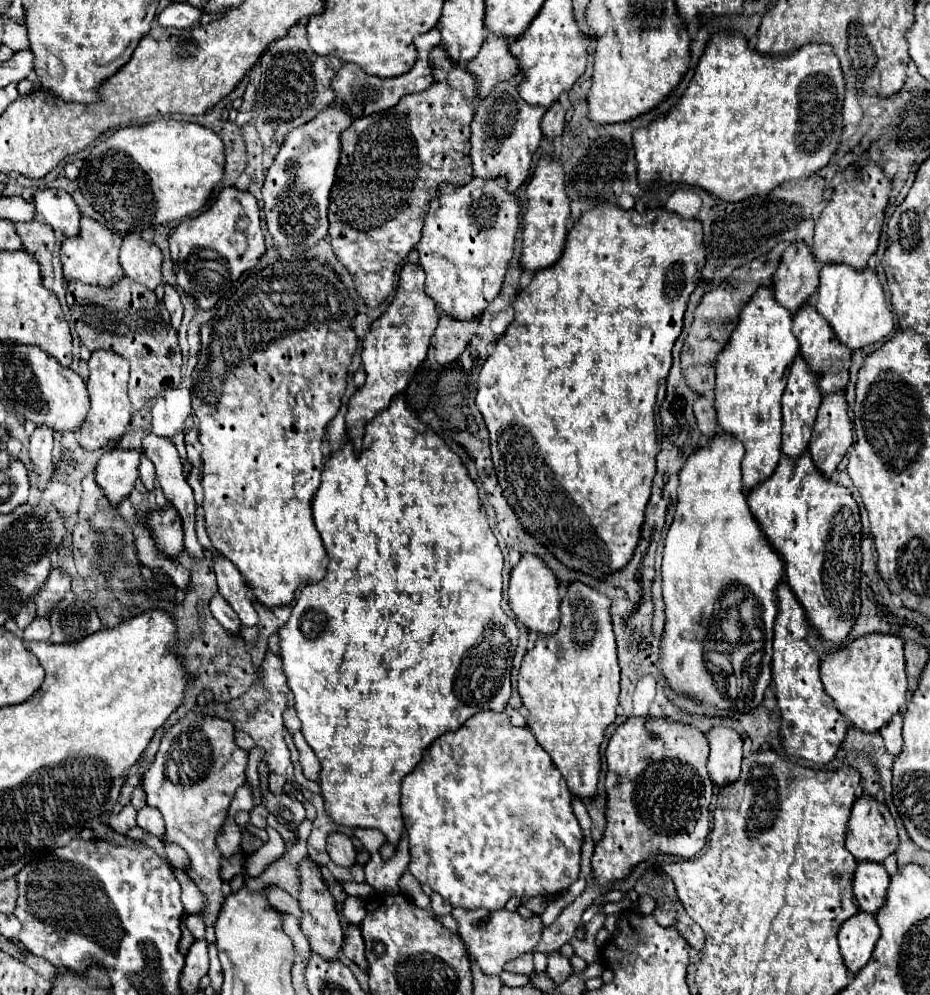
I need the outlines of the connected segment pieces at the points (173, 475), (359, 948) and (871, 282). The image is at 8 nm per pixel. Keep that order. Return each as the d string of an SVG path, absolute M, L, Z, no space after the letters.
M147 435L147 437L143 439L143 443L141 443L141 451L143 451L143 455L149 455L149 459L151 459L153 465L155 465L157 481L159 481L159 487L161 487L165 499L167 499L173 507L177 507L177 513L179 513L179 517L181 517L181 521L183 521L183 531L185 531L185 551L187 551L189 555L201 559L201 557L203 557L203 547L199 545L195 531L196 505L194 495L191 487L187 483L187 479L185 479L185 475L183 475L183 465L181 465L181 461L179 461L179 455L177 455L175 445L173 445L169 439L165 439L165 437Z
M351 927L349 935L345 937L345 945L343 945L343 953L357 963L363 971L367 971L367 959L365 959L365 945L363 945L363 937L359 927Z
M827 263L821 267L817 289L817 311L829 321L839 341L851 351L885 339L893 331L893 313L887 305L883 285L871 267L855 269L843 263Z

